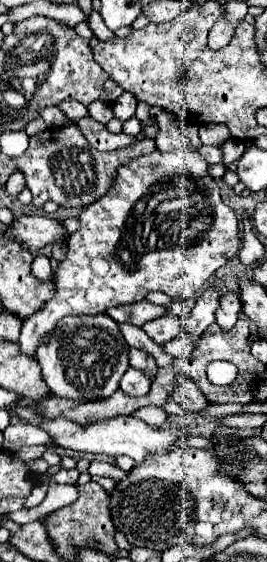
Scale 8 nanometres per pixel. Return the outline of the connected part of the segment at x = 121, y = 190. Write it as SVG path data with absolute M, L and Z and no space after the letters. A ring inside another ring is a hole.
M155 150L153 154L139 156L139 158L131 160L127 166L121 166L121 168L119 168L117 180L115 180L115 184L109 188L109 192L107 192L103 198L99 198L97 202L93 202L91 206L87 206L87 208L81 212L81 216L79 216L79 230L77 230L75 234L69 236L69 242L67 242L69 252L67 252L65 260L61 262L59 272L57 272L57 278L55 278L55 286L57 286L55 296L53 296L39 312L35 312L35 314L29 316L27 320L23 320L23 328L21 328L21 336L19 336L19 342L17 342L17 344L19 344L19 348L21 348L21 352L23 352L25 356L35 358L35 348L39 348L39 344L45 340L45 336L49 336L51 330L55 328L55 324L57 324L61 318L65 318L65 316L101 314L101 312L105 312L107 308L125 306L125 304L135 304L135 302L141 302L141 300L147 296L147 292L151 292L151 290L161 290L161 292L165 292L167 296L179 298L179 300L191 298L191 296L195 296L195 292L199 292L199 290L203 288L203 284L205 284L227 260L231 260L231 258L239 252L241 240L239 240L239 234L237 234L239 228L237 228L235 212L221 200L219 186L217 186L217 182L209 176L207 168L209 168L209 164L199 156L197 150L183 150L183 152L173 152L173 154L165 154L165 152ZM179 184L189 184L189 194L187 194L187 186L185 186L185 190L183 190L181 196L179 196L179 190L177 190ZM129 246L135 246L135 250L131 250L131 254L133 254L135 260L133 260L133 264L123 264L123 262L119 260L117 252L119 252L119 248L129 248Z

